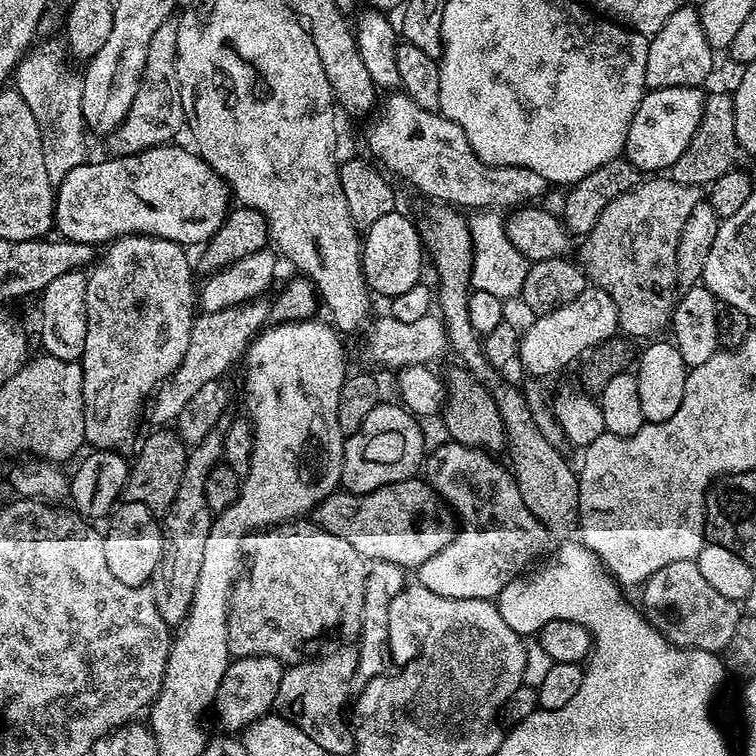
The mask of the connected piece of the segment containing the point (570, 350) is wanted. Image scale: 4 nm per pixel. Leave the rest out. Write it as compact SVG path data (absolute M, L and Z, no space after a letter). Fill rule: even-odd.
M589 286L566 306L537 315L528 329L519 337L518 362L534 376L548 376L560 372L567 364L592 351L598 344L611 341L617 335L620 319L614 306L614 298L606 290Z

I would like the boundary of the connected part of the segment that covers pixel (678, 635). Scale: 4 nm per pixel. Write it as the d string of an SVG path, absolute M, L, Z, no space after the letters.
M695 560L662 566L662 570L644 581L642 591L639 603L644 617L672 644L720 654L735 638L735 630L742 617L741 605L730 598L722 598L722 594L702 578Z

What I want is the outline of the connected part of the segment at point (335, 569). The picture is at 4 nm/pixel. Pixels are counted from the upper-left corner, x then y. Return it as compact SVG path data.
M297 518L251 533L252 569L236 577L228 603L228 646L232 658L269 656L291 666L313 651L312 640L339 624L359 621L366 594L369 561L346 538L338 538L319 528L315 522Z

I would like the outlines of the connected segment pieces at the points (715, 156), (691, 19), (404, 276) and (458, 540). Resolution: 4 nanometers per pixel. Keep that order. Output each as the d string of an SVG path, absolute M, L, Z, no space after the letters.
M708 92L704 97L702 118L698 122L698 130L694 130L694 138L690 138L690 146L682 150L682 158L674 162L670 169L670 179L679 184L695 184L711 186L722 174L733 171L736 152L741 151L740 143L734 130L734 102L731 95L724 92Z
M681 6L666 18L666 26L658 30L648 42L646 54L646 85L653 88L700 88L712 72L712 43L702 30L700 13L695 7Z
M397 210L382 214L362 236L362 259L364 261L364 280L377 297L391 298L410 290L410 286L421 283L420 271L426 268L426 249L420 239L420 229L411 224Z
M447 443L440 444L433 452L431 449L427 453L426 483L451 509L459 527L461 524L464 529L461 532L459 529L453 535L450 544L438 550L438 554L434 554L418 569L418 582L426 586L426 590L434 590L434 594L442 594L442 598L482 598L495 601L502 589L510 586L512 579L523 576L529 565L539 561L545 555L544 547L548 544L550 533L544 527L544 523L526 506L516 485L516 477L505 465L503 468L496 461L497 457L493 453L471 448L465 444Z

